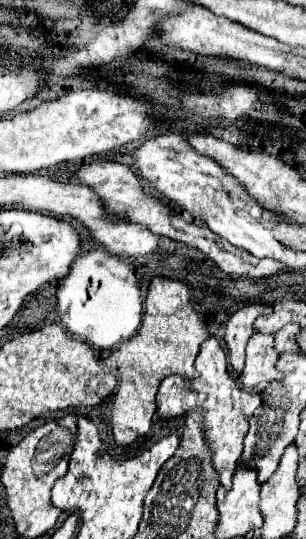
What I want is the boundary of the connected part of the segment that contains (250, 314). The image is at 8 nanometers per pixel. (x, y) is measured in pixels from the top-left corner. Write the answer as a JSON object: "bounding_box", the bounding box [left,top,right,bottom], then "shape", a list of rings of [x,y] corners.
{"bounding_box":[225,303,267,373],"shape":[[[249,303],[241,309],[237,309],[229,321],[227,321],[227,331],[225,331],[225,347],[229,353],[229,363],[233,371],[241,373],[245,365],[245,345],[249,337],[253,335],[253,321],[261,315],[261,311],[267,309],[261,303]]]}

